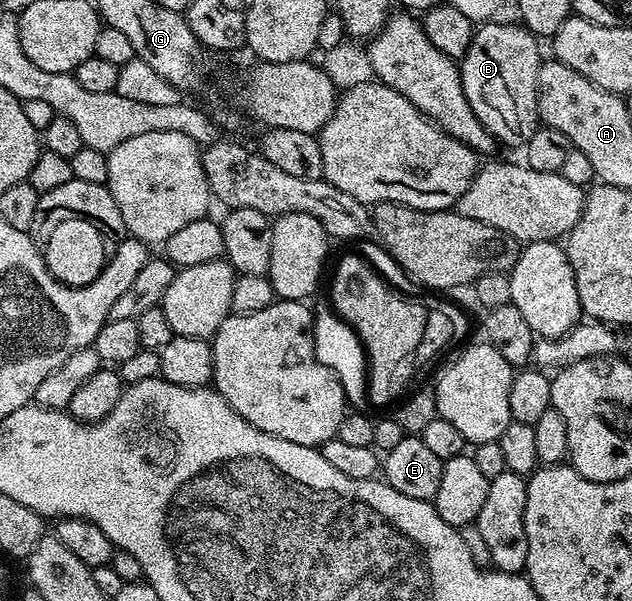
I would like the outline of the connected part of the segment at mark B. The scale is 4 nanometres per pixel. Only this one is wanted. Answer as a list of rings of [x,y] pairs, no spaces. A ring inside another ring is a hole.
[[[488,21],[473,34],[470,49],[459,60],[462,89],[474,117],[496,139],[497,144],[509,143],[523,148],[538,128],[536,90],[542,56],[537,36],[519,22]]]

